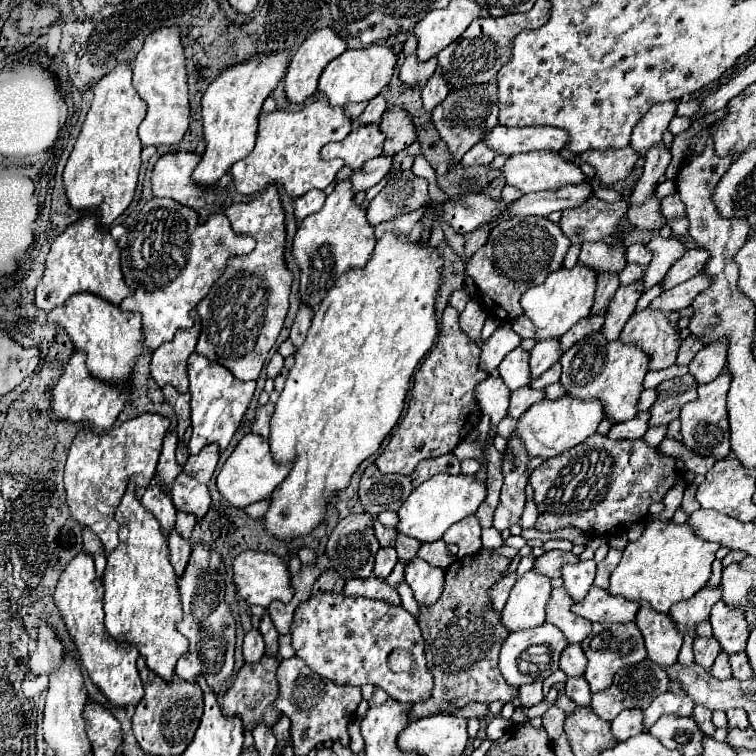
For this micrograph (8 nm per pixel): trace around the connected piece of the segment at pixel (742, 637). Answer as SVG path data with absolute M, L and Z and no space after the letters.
M716 602L712 606L710 624L714 638L722 644L726 654L745 650L750 632L743 610L730 610L730 606L726 606L724 602Z

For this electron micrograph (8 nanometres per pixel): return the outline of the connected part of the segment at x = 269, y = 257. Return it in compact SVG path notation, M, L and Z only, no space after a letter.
M268 186L256 200L246 204L232 204L224 210L236 234L248 234L256 240L256 248L240 258L230 258L224 274L212 286L210 294L198 304L202 318L202 332L196 352L210 362L222 364L238 380L256 380L268 358L270 348L282 330L292 274L284 264L284 210L276 186Z

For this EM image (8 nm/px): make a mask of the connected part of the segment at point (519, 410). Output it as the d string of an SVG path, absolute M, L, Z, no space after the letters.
M524 386L516 392L512 392L510 406L508 406L508 416L520 418L526 412L526 408L530 408L534 402L538 402L542 398L544 398L544 390L534 390L530 386Z

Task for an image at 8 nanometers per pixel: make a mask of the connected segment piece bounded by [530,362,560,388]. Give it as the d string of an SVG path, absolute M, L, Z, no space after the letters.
M556 362L550 370L546 370L540 378L536 378L536 380L532 380L530 382L530 386L534 386L534 388L544 388L544 386L548 386L548 384L556 384L560 380L560 364Z

